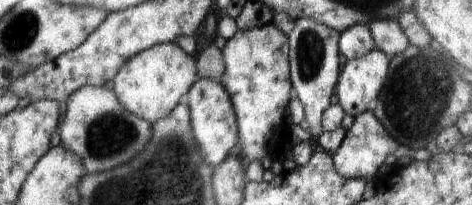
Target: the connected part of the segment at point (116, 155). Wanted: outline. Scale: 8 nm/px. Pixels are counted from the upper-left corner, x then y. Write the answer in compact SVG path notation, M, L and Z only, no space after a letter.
M82 86L67 98L66 112L60 127L60 142L82 160L86 173L108 172L130 162L152 138L149 120L128 112L116 98L116 92L106 86Z

